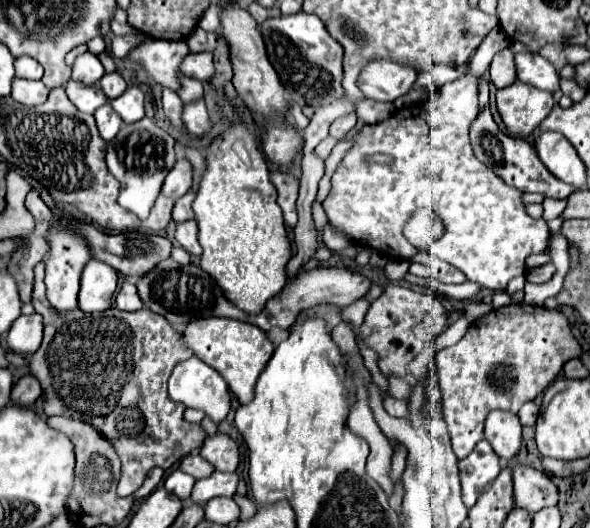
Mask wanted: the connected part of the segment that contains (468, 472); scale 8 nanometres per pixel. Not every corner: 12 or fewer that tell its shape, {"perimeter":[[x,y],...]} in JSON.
{"perimeter":[[481,440],[459,460],[463,502],[471,508],[501,472],[499,456]]}

